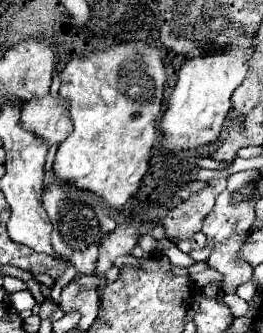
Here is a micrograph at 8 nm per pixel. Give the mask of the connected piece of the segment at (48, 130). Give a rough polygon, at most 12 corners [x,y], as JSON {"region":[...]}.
{"region":[[50,94],[25,101],[21,125],[49,145],[73,129],[68,102]]}

